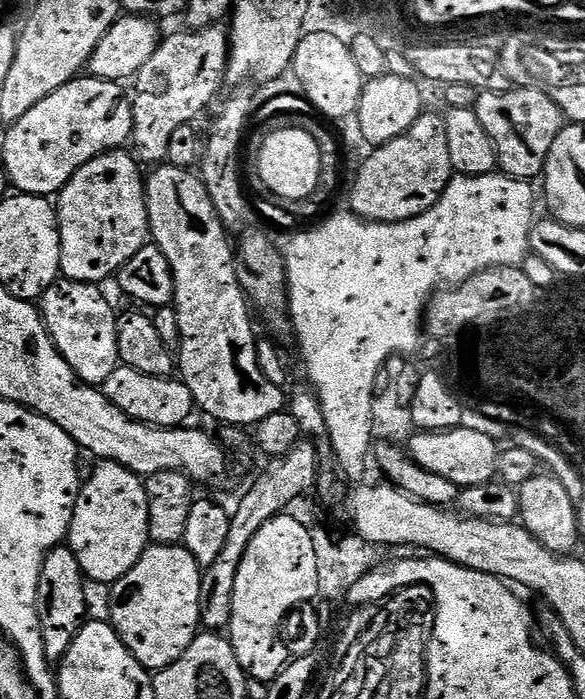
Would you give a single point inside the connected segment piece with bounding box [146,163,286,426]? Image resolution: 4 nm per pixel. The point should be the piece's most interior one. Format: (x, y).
(217, 361)

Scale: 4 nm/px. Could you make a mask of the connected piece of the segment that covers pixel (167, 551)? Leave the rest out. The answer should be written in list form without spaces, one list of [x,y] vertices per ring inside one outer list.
[[[152,544],[135,566],[111,585],[110,623],[143,668],[170,666],[190,646],[201,627],[198,594],[202,569],[180,544]]]

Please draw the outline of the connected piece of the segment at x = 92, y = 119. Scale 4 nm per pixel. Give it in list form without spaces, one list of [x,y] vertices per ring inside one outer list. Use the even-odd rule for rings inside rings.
[[[91,74],[81,75],[66,86],[54,90],[38,106],[26,110],[18,122],[7,129],[4,136],[2,162],[8,171],[9,185],[25,196],[55,197],[74,178],[74,174],[86,162],[103,152],[123,149],[132,138],[132,101],[124,96],[125,85],[115,80],[99,80]]]

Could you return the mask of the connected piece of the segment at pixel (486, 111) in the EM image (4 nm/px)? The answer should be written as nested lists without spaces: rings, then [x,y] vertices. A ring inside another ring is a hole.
[[[514,86],[508,92],[481,92],[475,104],[478,122],[496,147],[496,163],[499,171],[506,176],[513,176],[515,180],[529,182],[543,177],[544,167],[550,154],[550,146],[554,146],[554,138],[564,129],[566,117],[564,111],[552,101],[550,94],[535,86]]]

